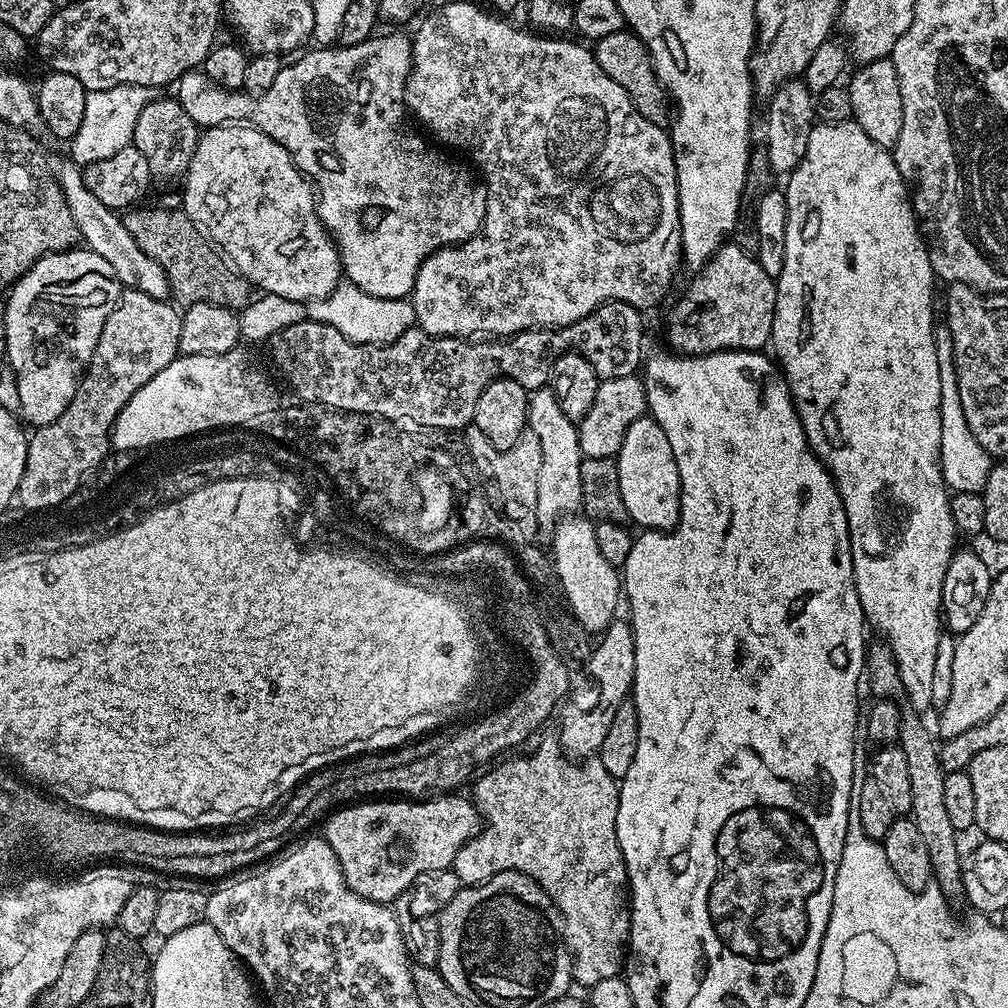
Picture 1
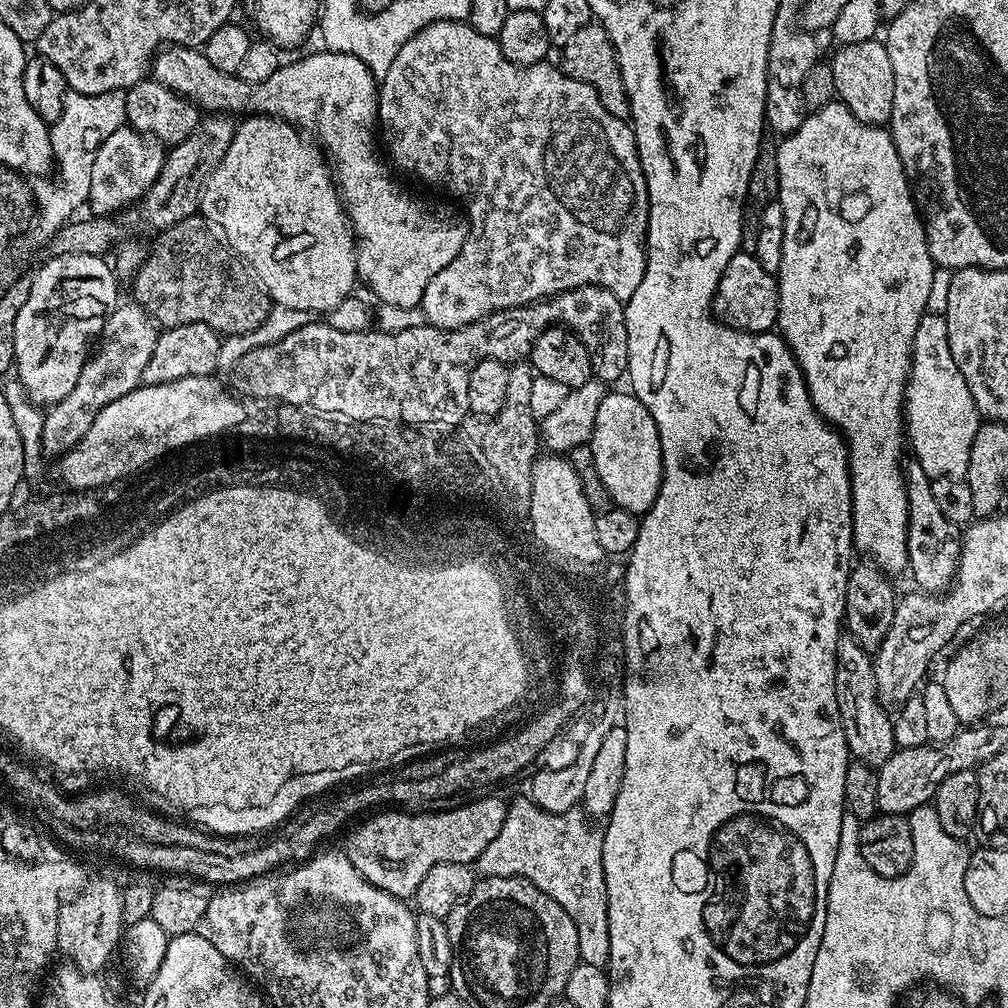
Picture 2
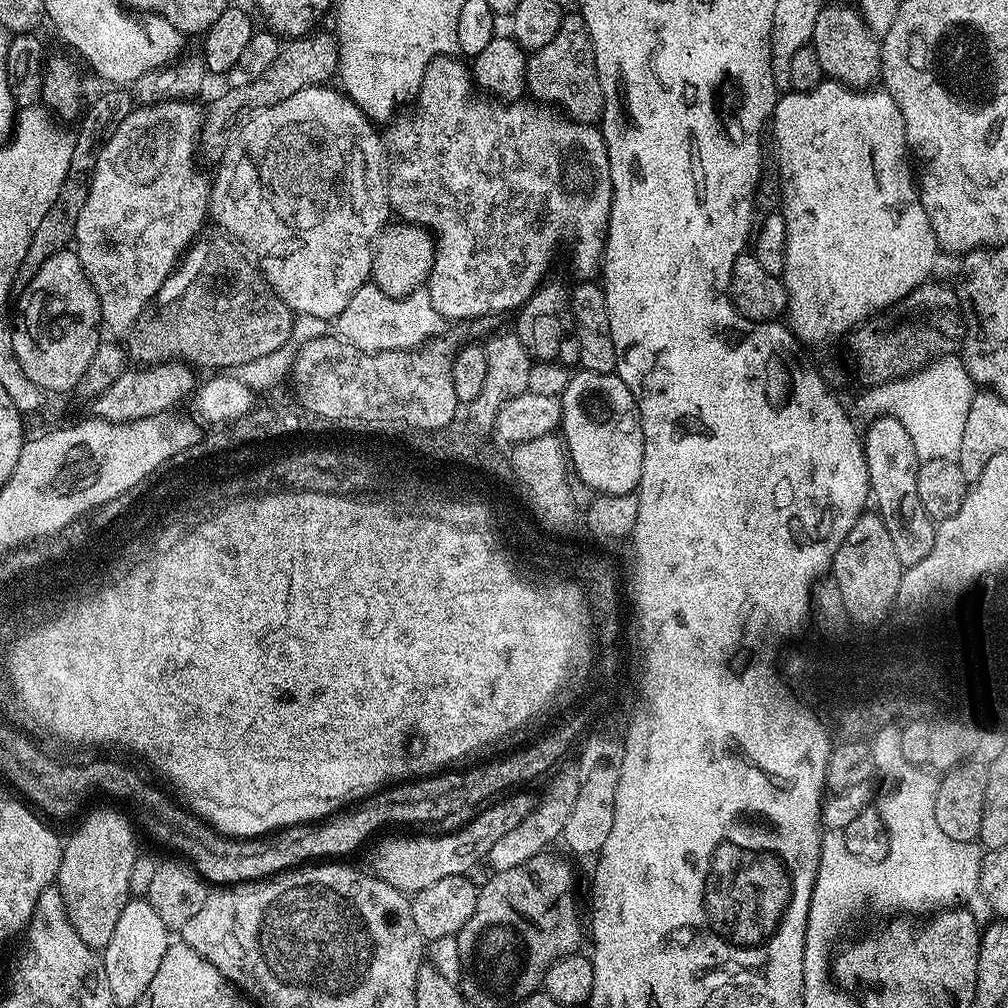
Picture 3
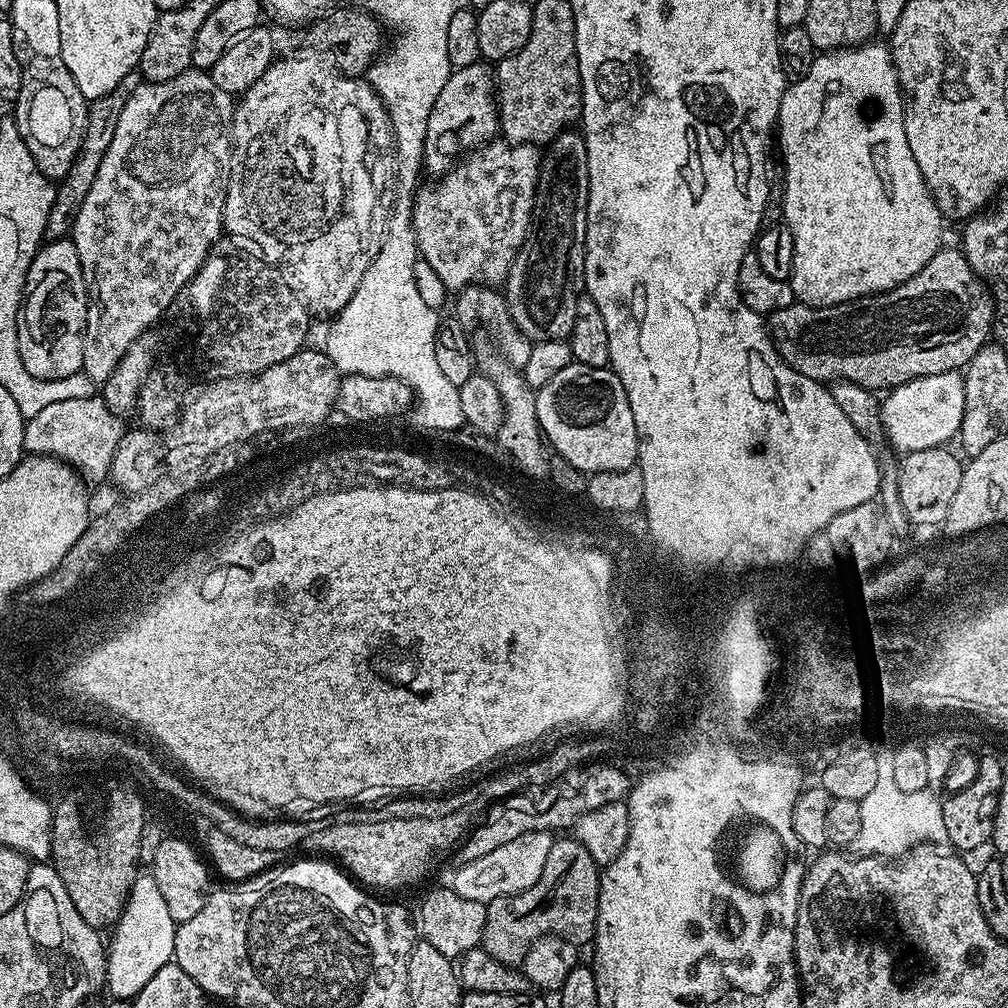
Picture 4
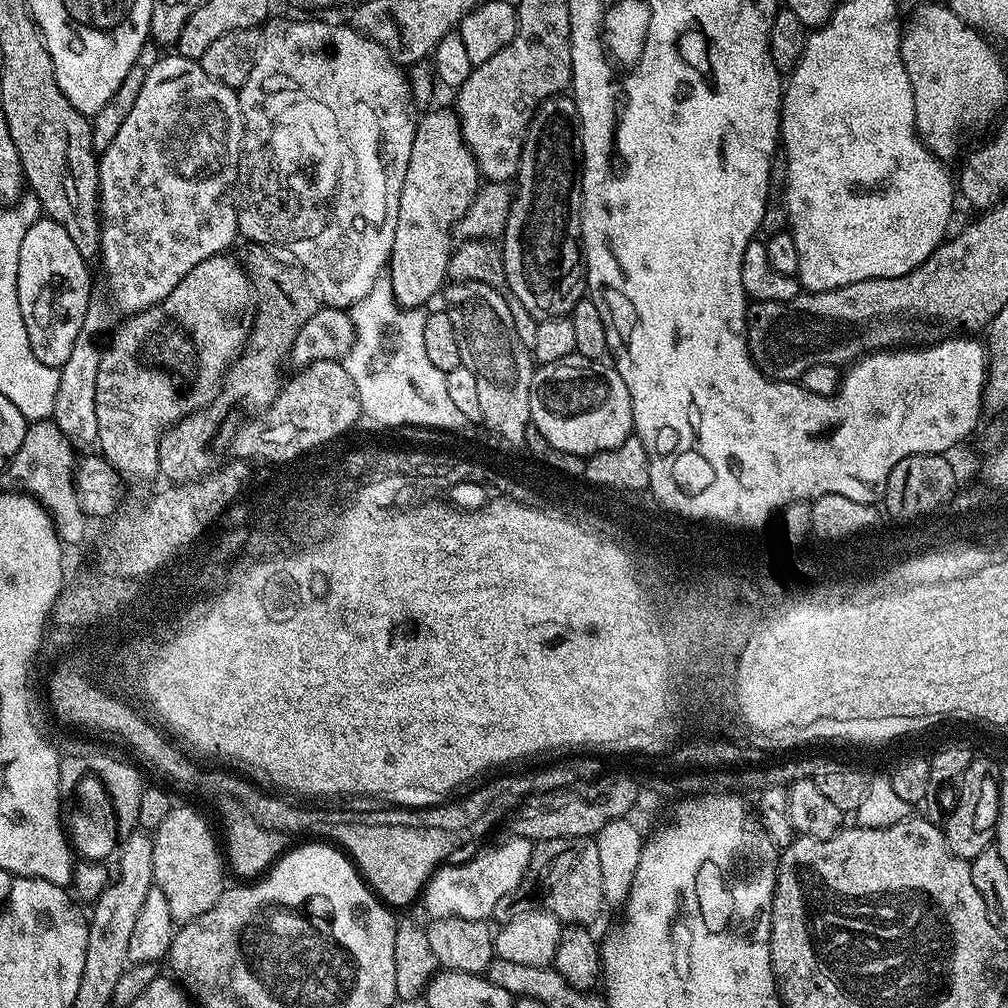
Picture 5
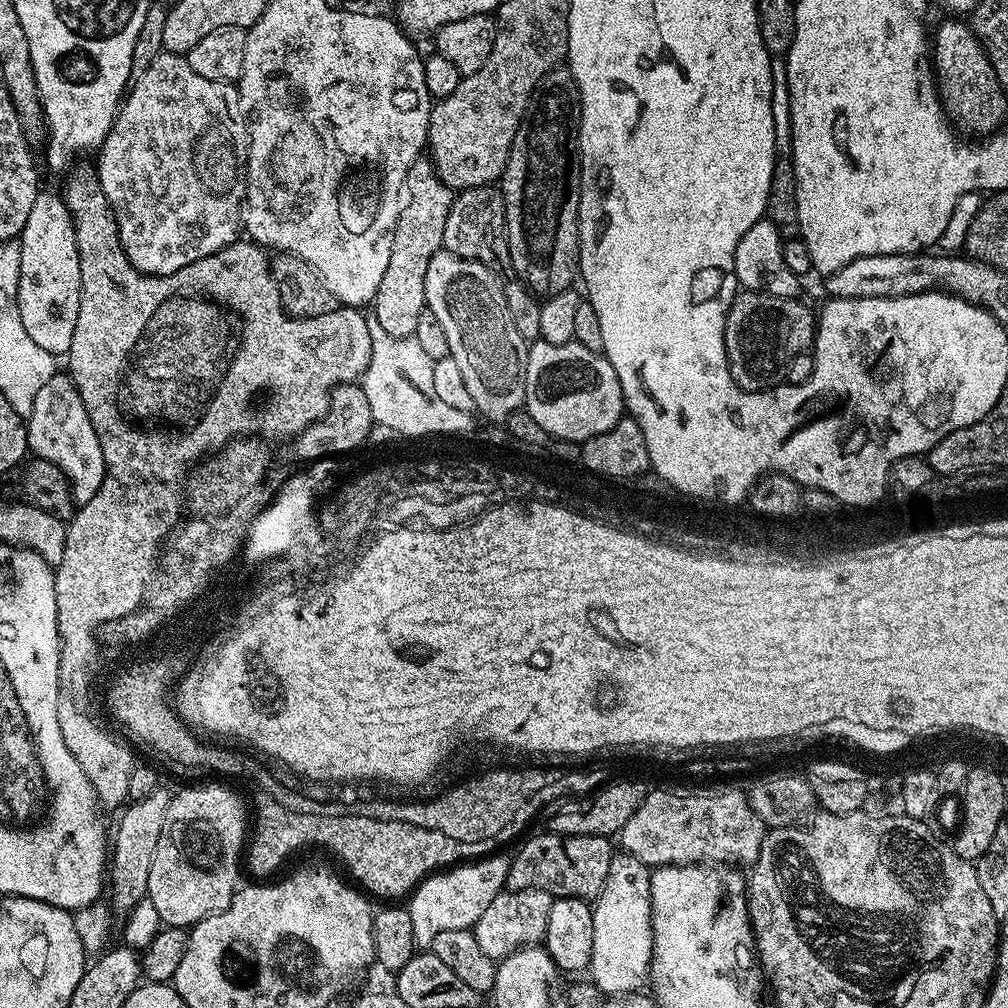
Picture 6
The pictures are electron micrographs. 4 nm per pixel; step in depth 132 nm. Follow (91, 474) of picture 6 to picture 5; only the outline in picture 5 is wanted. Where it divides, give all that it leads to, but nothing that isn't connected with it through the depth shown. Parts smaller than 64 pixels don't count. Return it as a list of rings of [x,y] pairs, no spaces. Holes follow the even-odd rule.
[[[99,302],[89,304],[88,313],[82,322],[82,330],[74,342],[74,350],[70,350],[70,358],[66,358],[66,362],[59,369],[58,398],[54,402],[51,419],[64,431],[65,436],[75,441],[77,445],[95,445],[97,443],[98,410],[94,410],[94,386],[98,386],[98,362],[101,349],[92,348],[92,344],[88,340],[94,339],[99,332],[106,331],[105,333],[107,333],[113,327],[111,324],[112,312],[110,309],[103,308]]]

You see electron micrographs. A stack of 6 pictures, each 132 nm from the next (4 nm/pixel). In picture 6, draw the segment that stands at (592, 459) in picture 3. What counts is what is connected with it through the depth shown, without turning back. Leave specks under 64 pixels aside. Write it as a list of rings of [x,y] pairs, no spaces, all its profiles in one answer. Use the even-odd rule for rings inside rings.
[[[541,339],[528,349],[524,408],[542,430],[577,442],[610,430],[626,412],[618,374],[605,356],[575,342],[555,344]]]

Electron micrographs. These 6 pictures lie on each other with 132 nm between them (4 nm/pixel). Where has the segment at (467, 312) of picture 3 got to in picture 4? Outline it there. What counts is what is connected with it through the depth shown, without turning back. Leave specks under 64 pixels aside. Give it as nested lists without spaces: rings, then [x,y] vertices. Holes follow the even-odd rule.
[[[497,138],[481,147],[479,150],[473,150],[463,157],[449,172],[435,181],[436,185],[425,183],[417,191],[416,201],[412,207],[412,225],[416,231],[416,246],[419,255],[428,263],[428,268],[445,284],[448,288],[459,290],[468,288],[471,284],[486,284],[489,286],[500,286],[508,279],[508,271],[522,246],[524,239],[528,237],[528,227],[532,224],[532,211],[536,209],[536,183],[540,177],[540,162],[542,152],[534,144],[510,144],[503,138]]]

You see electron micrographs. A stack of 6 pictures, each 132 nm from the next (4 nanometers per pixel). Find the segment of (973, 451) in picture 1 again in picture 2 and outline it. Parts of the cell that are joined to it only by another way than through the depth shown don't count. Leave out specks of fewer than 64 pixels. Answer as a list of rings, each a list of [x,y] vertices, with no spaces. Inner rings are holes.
[[[927,312],[919,320],[912,347],[912,368],[905,388],[905,425],[910,448],[916,454],[915,461],[923,468],[929,479],[950,477],[963,479],[969,468],[970,450],[981,425],[979,412],[969,386],[950,351],[949,334],[945,318],[941,313]]]

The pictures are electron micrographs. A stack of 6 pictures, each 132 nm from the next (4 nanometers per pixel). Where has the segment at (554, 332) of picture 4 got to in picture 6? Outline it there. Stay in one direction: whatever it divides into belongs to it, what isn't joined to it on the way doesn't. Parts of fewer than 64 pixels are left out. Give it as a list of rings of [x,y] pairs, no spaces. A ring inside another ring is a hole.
[[[567,67],[555,68],[546,78],[540,80],[540,85],[536,87],[535,93],[525,111],[524,121],[520,124],[518,134],[512,143],[512,149],[506,162],[504,175],[498,181],[498,187],[504,194],[504,221],[508,231],[508,245],[510,246],[510,262],[515,279],[520,280],[537,297],[547,298],[564,292],[573,287],[578,276],[580,266],[580,223],[578,222],[578,210],[580,209],[580,119],[582,118],[582,102],[580,101],[580,91],[576,85],[576,80],[572,77]]]

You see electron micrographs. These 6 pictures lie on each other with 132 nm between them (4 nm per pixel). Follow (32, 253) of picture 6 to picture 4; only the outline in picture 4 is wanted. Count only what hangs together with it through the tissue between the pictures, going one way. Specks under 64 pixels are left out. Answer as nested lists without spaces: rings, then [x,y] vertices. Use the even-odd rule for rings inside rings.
[[[71,239],[48,240],[36,252],[28,271],[18,327],[22,366],[43,380],[70,378],[82,369],[84,333],[88,317],[88,291]]]

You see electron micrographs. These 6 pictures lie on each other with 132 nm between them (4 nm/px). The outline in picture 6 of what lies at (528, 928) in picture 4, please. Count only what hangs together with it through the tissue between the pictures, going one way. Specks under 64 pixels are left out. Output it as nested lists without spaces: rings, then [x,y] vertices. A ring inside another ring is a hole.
[[[545,831],[545,836],[532,836],[520,848],[520,853],[511,857],[508,866],[507,891],[546,890],[554,898],[573,896],[579,900],[595,901],[602,886],[606,886],[606,874],[610,874],[610,862],[614,855],[613,841],[607,836],[558,836],[555,832]]]

